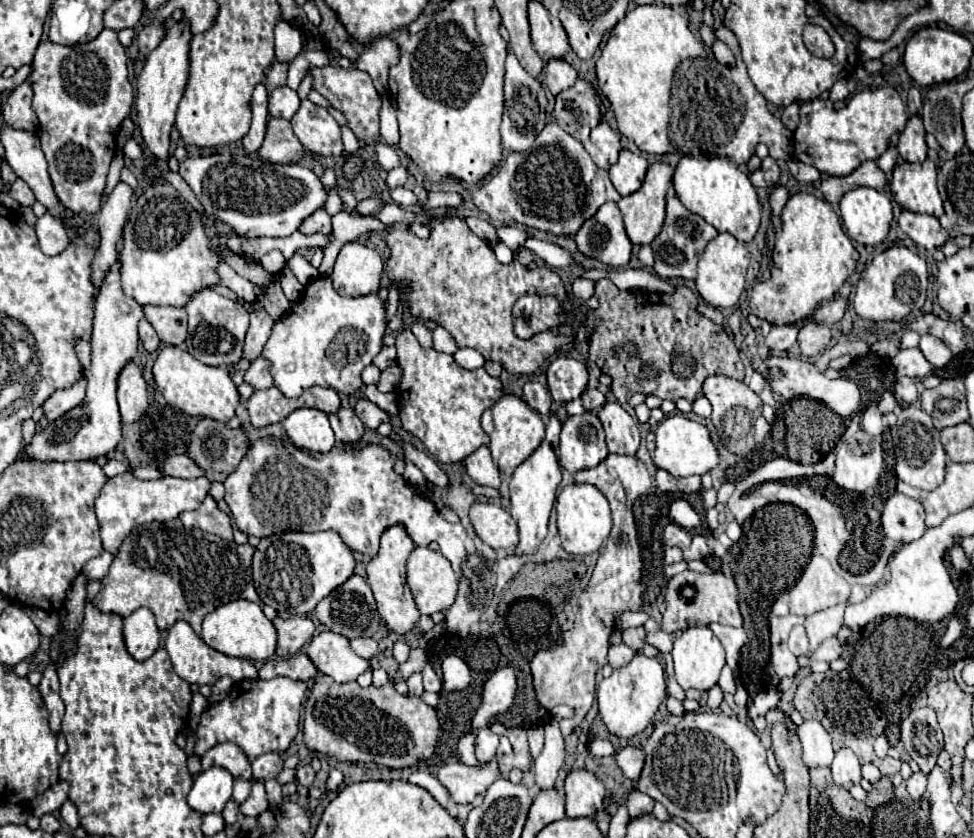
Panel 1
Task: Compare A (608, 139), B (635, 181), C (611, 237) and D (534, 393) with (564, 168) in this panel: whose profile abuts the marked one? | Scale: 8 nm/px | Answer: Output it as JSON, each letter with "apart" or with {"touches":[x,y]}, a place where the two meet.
{"A":{"touches":[595,162]},"B":{"touches":[613,184]},"C":{"touches":[593,215]},"D":"apart"}

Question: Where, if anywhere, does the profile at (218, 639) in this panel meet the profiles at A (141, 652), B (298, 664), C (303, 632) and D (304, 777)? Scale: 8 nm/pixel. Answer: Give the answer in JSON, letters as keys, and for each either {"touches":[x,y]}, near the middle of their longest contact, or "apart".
{"A":"apart","B":{"touches":[267,660]},"C":{"touches":[276,638]},"D":"apart"}

